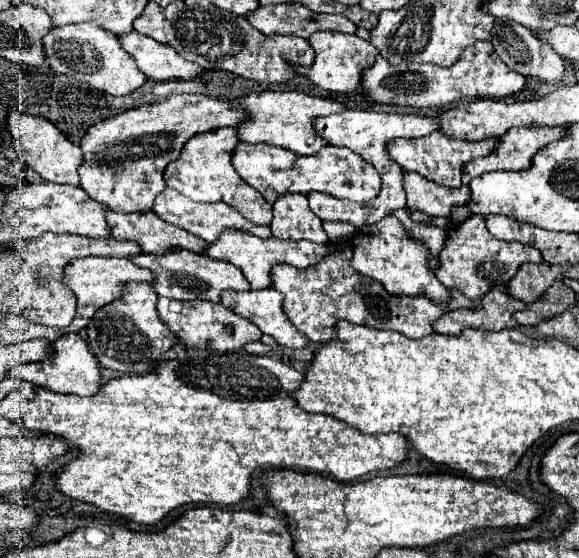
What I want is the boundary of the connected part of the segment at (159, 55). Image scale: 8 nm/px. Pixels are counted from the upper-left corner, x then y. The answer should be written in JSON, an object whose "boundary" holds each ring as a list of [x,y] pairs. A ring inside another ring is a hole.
{"boundary":[[[130,32],[118,38],[124,50],[136,60],[138,68],[156,82],[164,82],[172,78],[192,80],[204,72],[198,64],[184,60],[174,48],[160,44],[154,38],[142,36],[138,32]]]}

